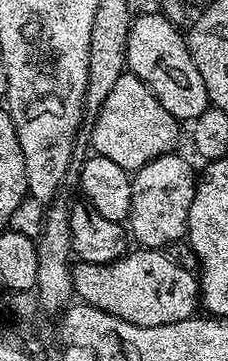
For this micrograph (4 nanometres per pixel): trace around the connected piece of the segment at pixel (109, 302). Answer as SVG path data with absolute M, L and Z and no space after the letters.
M135 250L107 265L78 261L70 271L77 300L140 327L160 327L195 316L200 309L197 276L172 263L163 250Z

